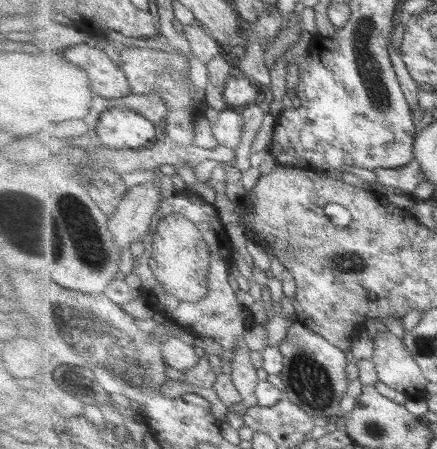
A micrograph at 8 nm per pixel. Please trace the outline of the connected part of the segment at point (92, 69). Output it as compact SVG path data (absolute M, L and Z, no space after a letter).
M88 42L66 51L65 56L89 74L96 95L107 100L126 99L133 95L132 85L124 70L101 46Z

